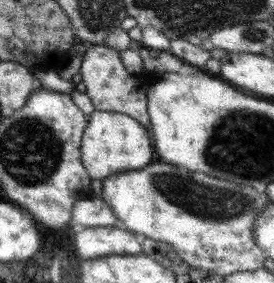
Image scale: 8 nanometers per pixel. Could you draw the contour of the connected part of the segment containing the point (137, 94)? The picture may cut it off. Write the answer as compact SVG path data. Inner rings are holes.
M87 46L84 55L79 58L79 75L84 84L85 94L93 108L101 112L123 113L150 132L145 95L148 86L158 77L158 74L149 75L149 73L141 72L136 75L128 75L122 65L119 52L106 46Z

